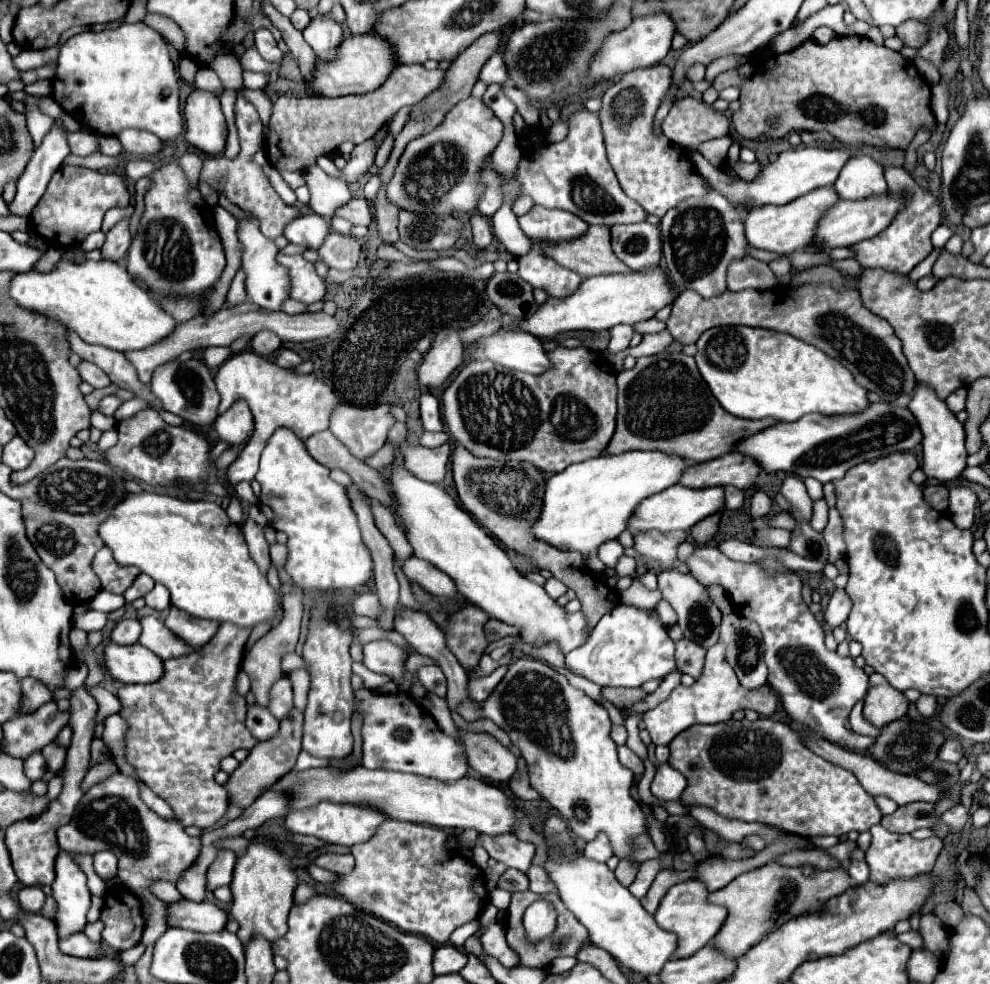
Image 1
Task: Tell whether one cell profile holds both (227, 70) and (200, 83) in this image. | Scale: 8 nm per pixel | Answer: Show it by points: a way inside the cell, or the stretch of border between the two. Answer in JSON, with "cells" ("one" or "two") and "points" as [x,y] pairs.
{"cells":"two","points":[[210,68],[219,76],[221,87]]}

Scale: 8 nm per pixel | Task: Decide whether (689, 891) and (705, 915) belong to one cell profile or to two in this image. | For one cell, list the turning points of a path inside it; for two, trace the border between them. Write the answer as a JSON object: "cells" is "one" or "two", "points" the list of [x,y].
{"cells":"one","points":[[700,901]]}

